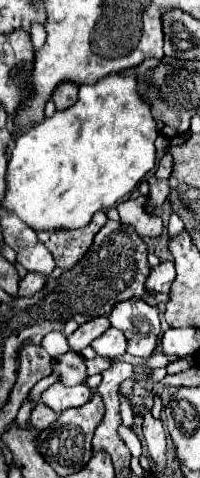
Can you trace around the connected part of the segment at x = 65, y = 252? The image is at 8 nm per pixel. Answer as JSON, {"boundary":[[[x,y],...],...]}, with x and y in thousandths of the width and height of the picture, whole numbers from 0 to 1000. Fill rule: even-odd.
{"boundary":[[[480,444],[440,473],[380,477],[380,485],[190,485],[190,502],[260,527],[280,556],[350,565],[450,519],[480,485],[530,469],[530,448]]]}

